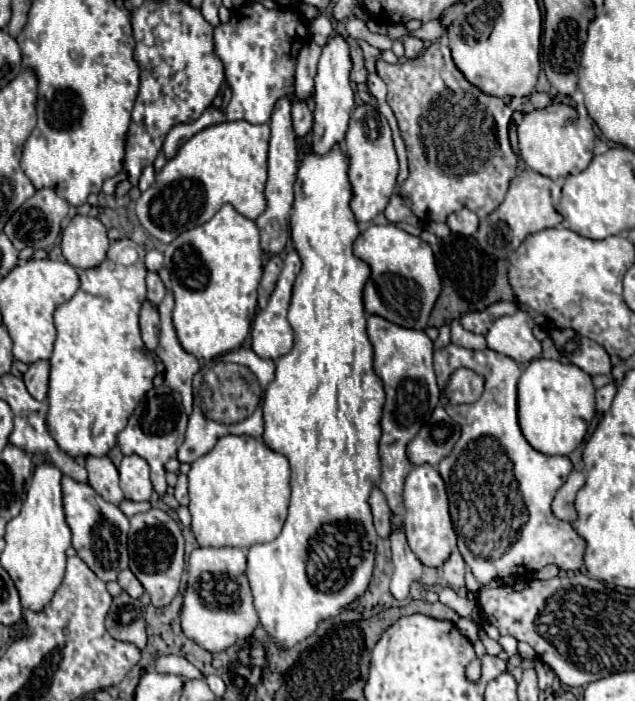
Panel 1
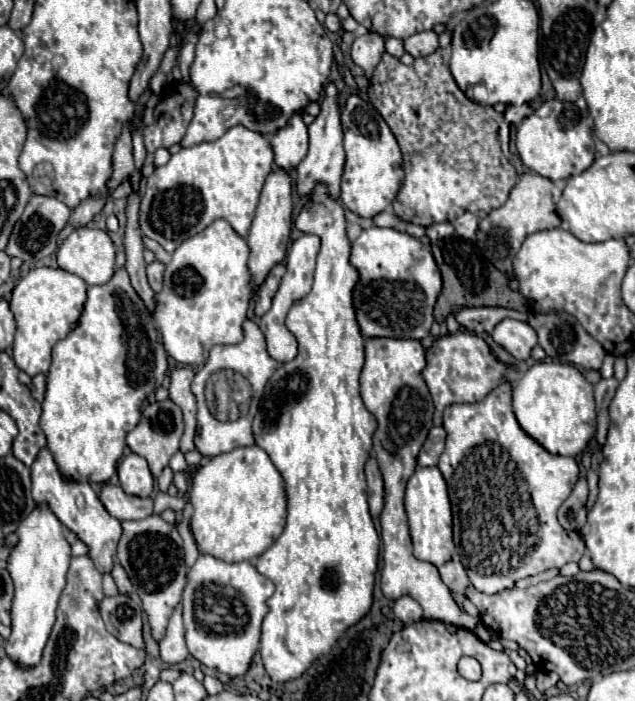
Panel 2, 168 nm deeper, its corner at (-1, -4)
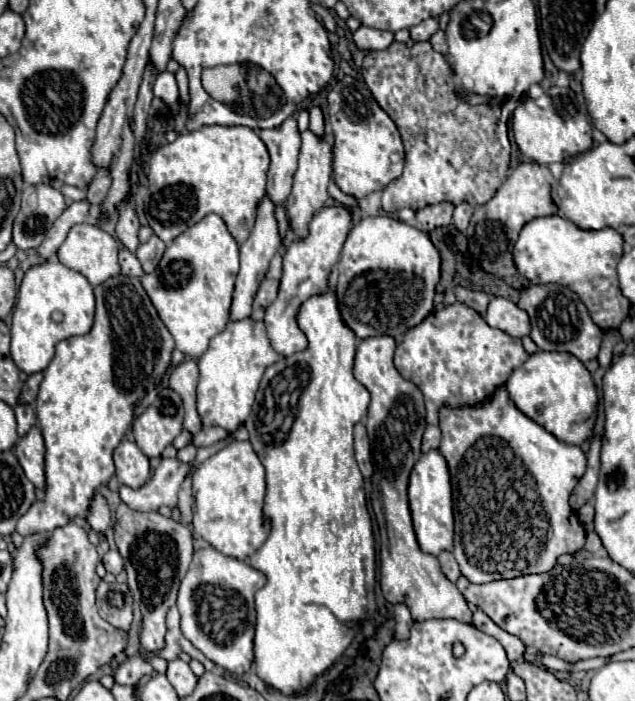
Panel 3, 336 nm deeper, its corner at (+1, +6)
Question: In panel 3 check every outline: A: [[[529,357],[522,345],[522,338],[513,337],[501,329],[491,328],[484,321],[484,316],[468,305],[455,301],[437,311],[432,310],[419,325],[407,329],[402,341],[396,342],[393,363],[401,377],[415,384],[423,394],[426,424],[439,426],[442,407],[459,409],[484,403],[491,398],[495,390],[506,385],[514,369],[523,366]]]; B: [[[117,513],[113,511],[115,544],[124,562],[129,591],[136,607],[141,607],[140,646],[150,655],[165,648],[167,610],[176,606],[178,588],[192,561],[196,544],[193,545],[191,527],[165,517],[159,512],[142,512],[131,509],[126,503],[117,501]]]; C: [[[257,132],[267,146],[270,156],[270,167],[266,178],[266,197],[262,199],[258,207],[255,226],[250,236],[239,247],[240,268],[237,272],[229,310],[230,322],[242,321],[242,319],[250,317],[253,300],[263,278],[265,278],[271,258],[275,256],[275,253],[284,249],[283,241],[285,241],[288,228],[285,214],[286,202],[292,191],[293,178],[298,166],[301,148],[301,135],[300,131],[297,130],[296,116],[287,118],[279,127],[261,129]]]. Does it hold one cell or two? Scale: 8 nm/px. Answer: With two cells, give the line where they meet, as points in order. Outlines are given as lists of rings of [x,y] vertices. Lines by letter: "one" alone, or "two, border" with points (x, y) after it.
A: one
B: one
C: two, border (266, 195), (274, 206), (274, 219), (278, 228), (279, 247), (281, 249)

